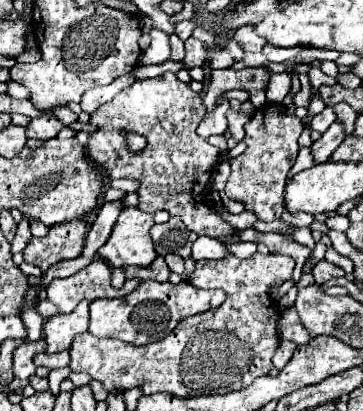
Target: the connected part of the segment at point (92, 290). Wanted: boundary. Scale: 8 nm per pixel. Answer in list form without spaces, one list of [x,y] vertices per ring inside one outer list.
[[[92,260],[86,268],[70,278],[56,278],[46,288],[48,300],[56,304],[58,314],[72,312],[80,300],[98,300],[122,296],[110,286],[110,266],[104,260]]]

